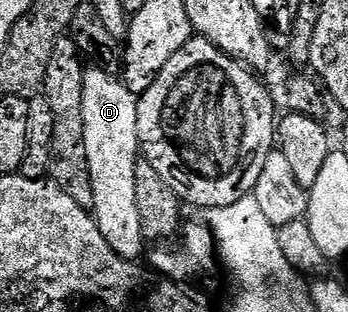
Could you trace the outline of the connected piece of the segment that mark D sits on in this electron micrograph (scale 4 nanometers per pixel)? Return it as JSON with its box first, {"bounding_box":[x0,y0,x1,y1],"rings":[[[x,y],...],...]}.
{"bounding_box":[83,67,143,259],"rings":[[[100,67],[86,68],[83,75],[83,143],[87,147],[87,163],[93,188],[92,212],[95,214],[103,239],[107,239],[107,243],[115,252],[129,259],[136,258],[136,253],[141,249],[141,241],[143,242],[141,216],[135,199],[135,171],[141,147],[137,138],[139,135],[137,98],[138,94],[127,91],[120,76],[114,75],[110,70]]]}

